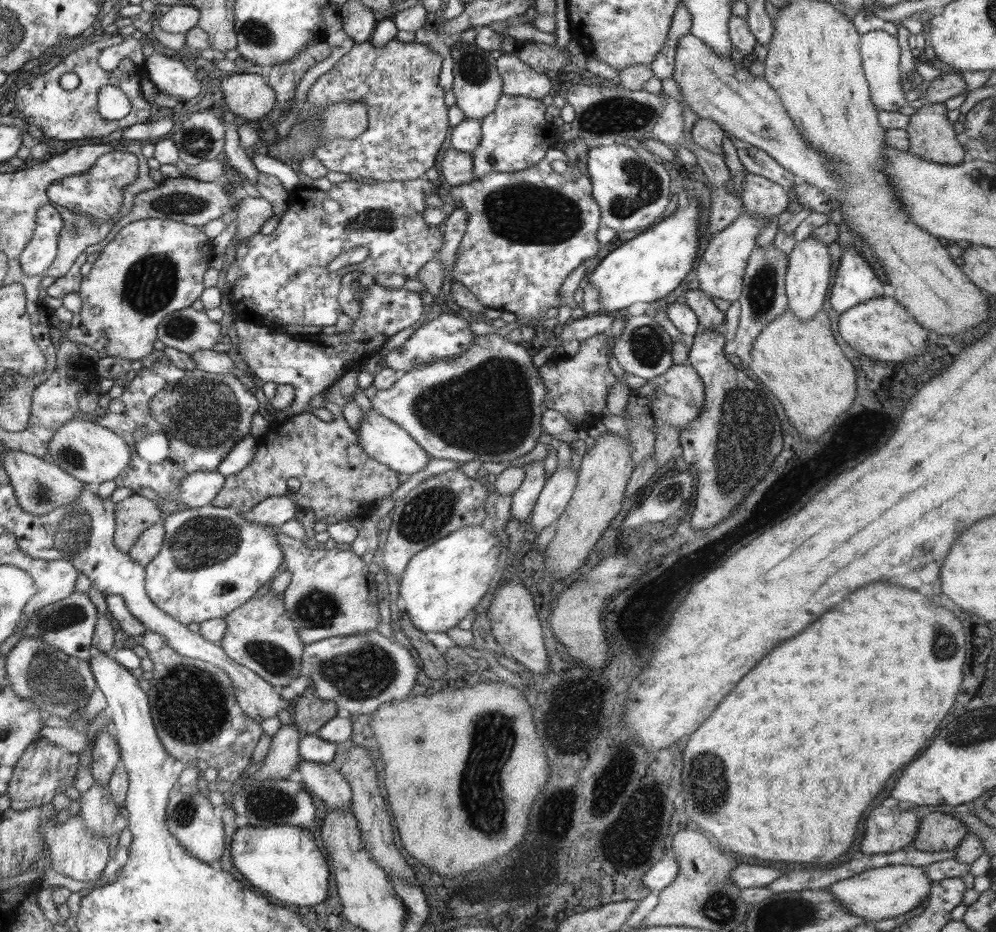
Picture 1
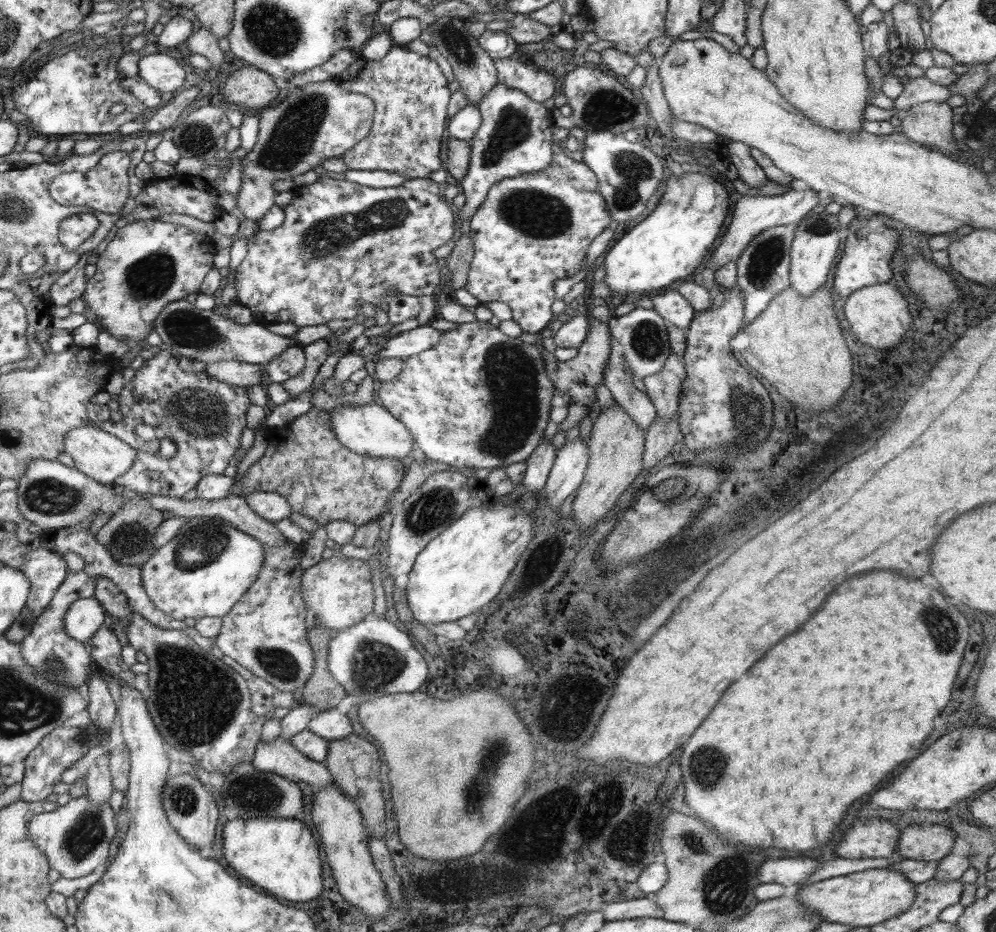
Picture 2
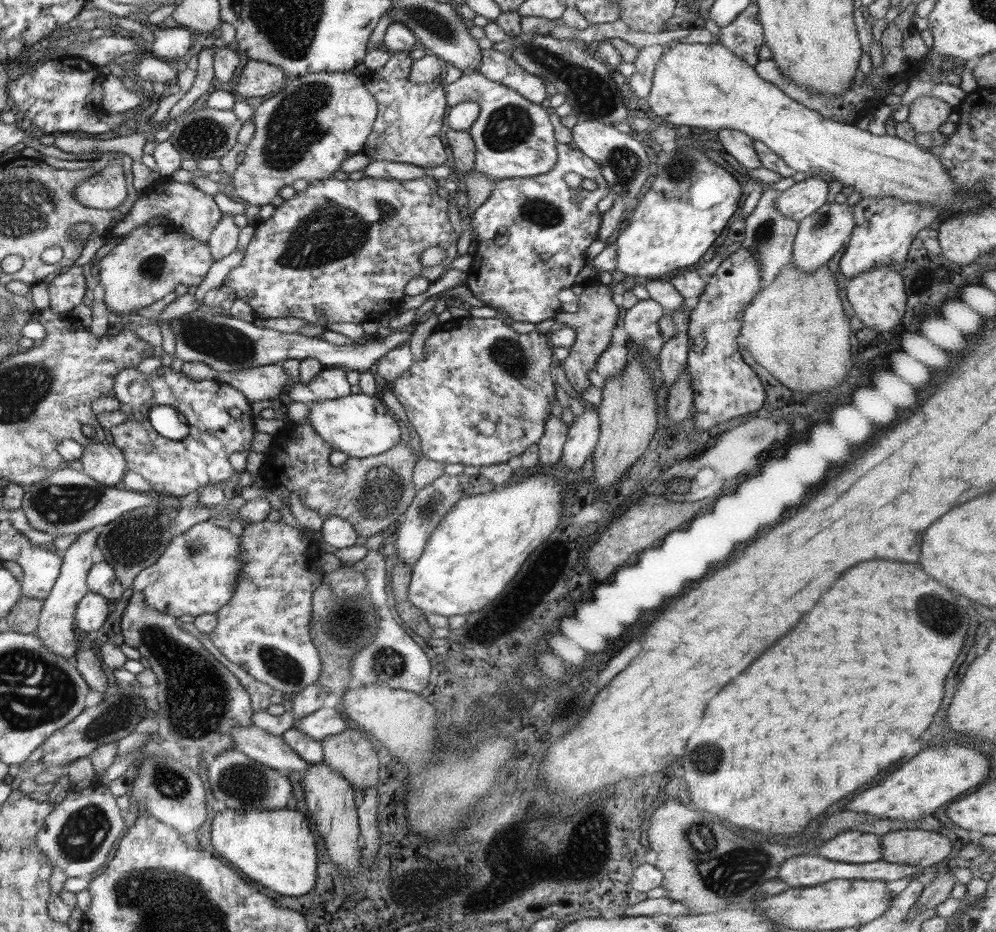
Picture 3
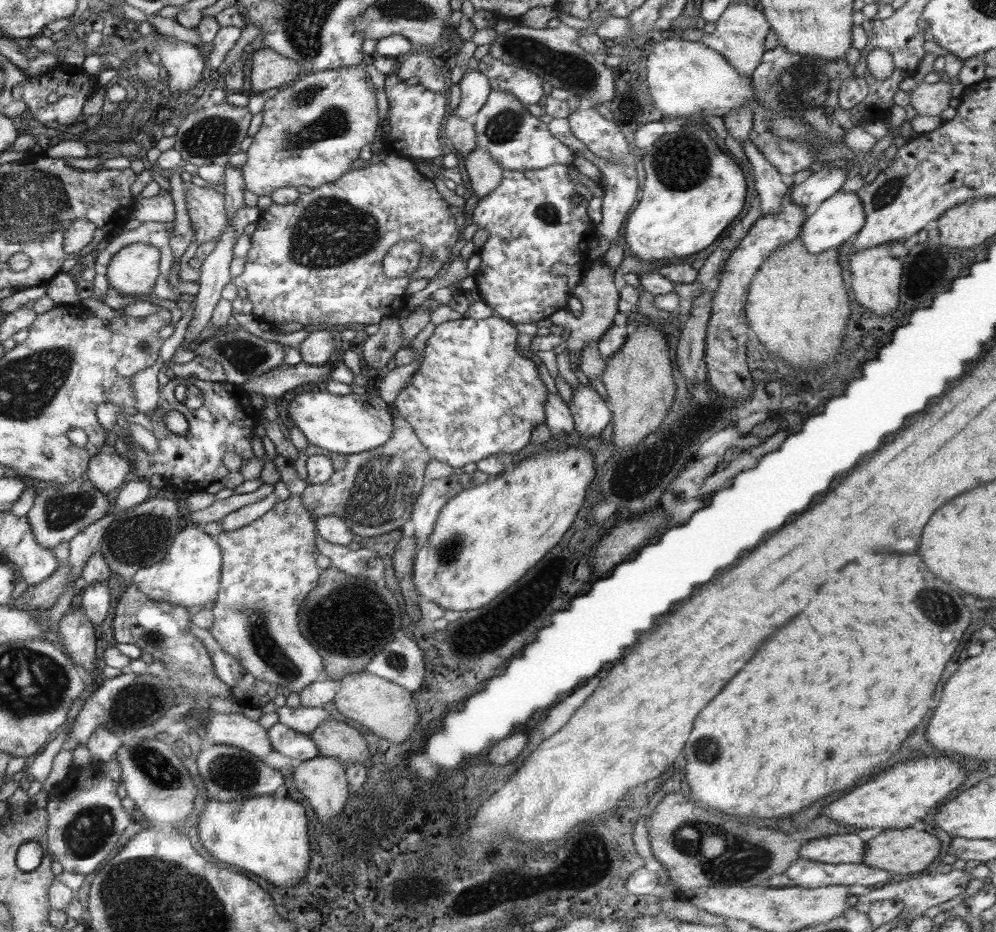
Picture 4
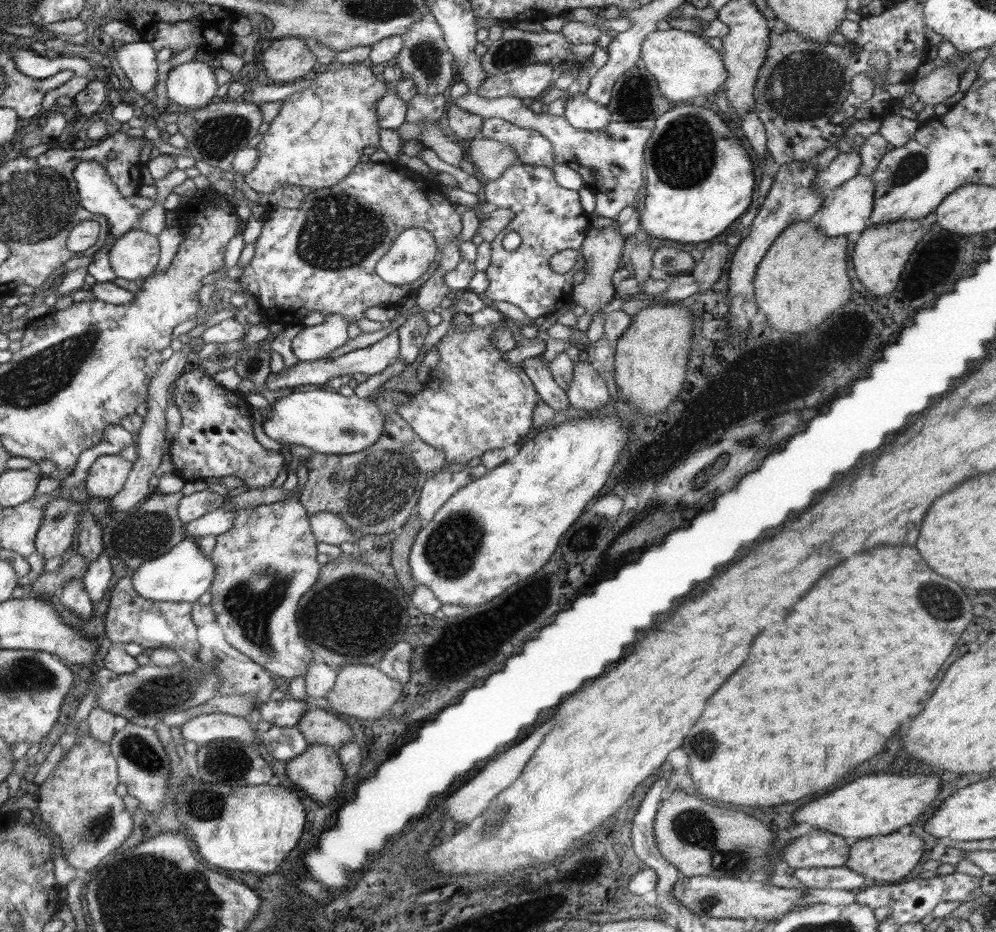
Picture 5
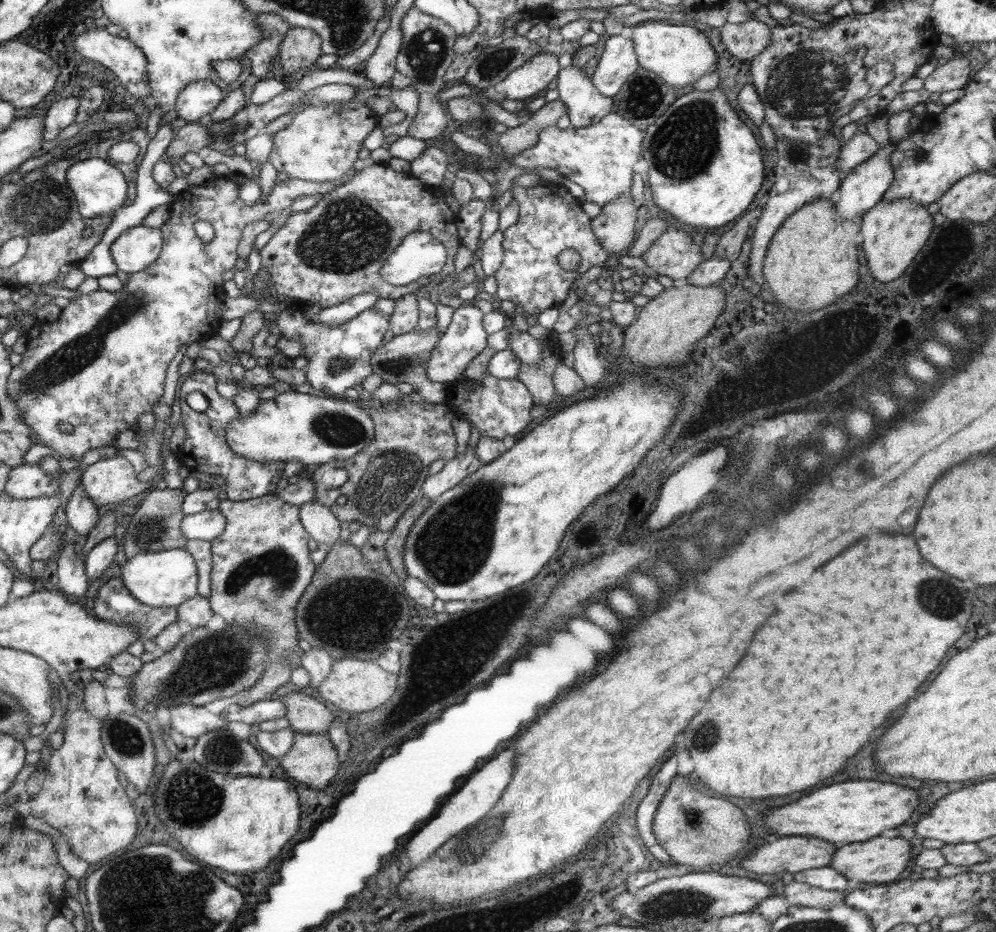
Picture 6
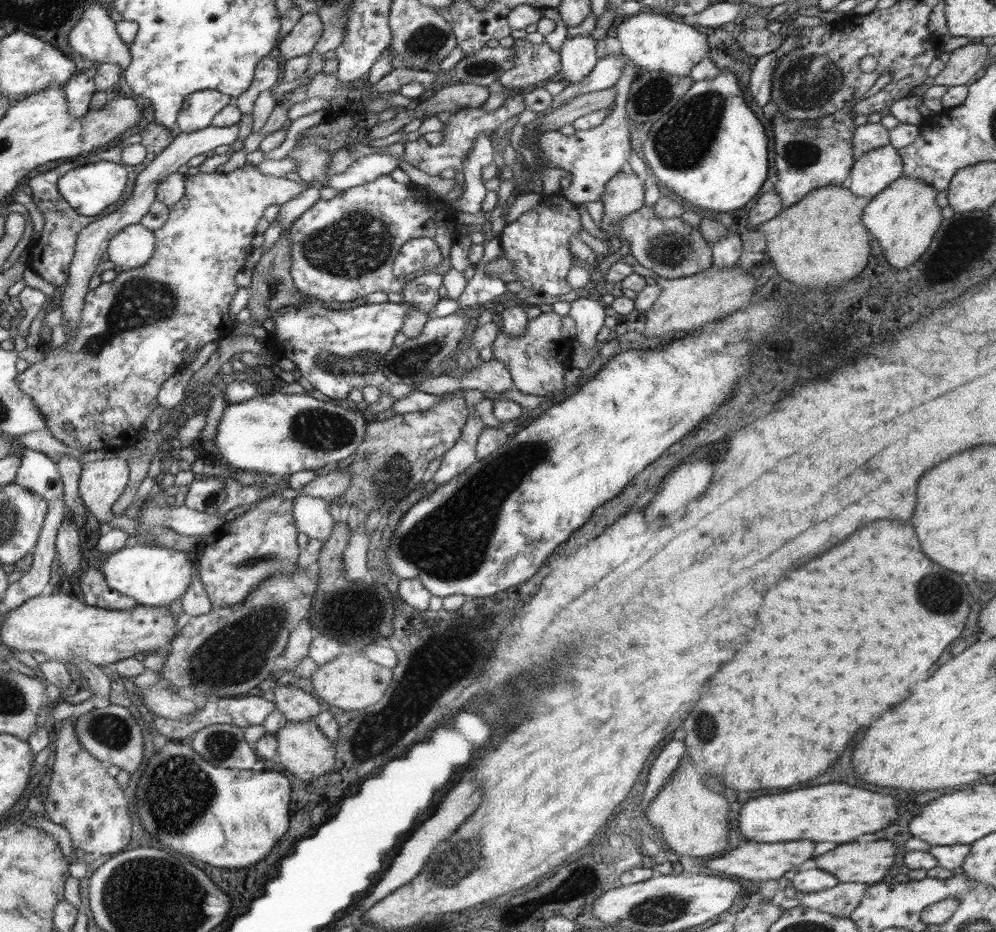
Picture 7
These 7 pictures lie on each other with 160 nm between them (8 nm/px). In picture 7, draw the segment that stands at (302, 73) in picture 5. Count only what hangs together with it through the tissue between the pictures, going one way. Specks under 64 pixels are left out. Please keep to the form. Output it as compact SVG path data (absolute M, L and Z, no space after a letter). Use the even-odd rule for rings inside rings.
M317 12L303 14L295 27L281 37L277 44L278 57L282 60L310 55L314 45L323 35L323 22Z

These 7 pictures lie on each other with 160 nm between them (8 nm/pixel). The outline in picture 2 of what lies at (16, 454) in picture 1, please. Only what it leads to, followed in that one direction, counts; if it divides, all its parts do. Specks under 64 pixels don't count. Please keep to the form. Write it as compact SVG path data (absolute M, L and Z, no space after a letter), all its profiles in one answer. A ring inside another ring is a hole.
M35 460L22 478L17 480L17 504L26 520L40 528L62 530L80 524L82 520L106 512L115 513L125 504L124 498L114 493L114 488L96 482L76 467L68 467L60 461Z

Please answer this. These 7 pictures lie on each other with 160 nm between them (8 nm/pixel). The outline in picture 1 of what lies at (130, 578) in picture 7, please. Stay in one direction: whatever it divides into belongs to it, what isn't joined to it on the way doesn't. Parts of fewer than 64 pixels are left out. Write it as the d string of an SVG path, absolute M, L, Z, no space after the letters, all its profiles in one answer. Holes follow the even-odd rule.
M210 504L198 508L187 508L184 511L176 510L176 512L164 515L162 524L166 524L166 532L170 532L170 537L165 538L165 544L162 545L161 553L153 560L151 564L145 566L145 590L149 597L153 600L153 604L157 608L162 609L168 616L174 617L178 622L192 624L192 622L201 623L212 619L223 619L236 608L242 607L250 598L258 591L258 588L264 586L272 576L278 571L285 561L285 553L282 553L282 545L278 545L278 537L276 537L276 527L265 526L255 521L247 520L242 513L232 507L222 508L218 505Z

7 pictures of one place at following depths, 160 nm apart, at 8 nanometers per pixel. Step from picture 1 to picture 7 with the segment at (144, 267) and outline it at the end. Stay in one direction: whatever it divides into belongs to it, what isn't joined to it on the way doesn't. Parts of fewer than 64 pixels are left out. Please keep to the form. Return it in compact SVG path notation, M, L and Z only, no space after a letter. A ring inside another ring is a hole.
M140 222L126 226L115 234L109 240L107 252L114 264L131 269L148 263L156 248L156 233Z

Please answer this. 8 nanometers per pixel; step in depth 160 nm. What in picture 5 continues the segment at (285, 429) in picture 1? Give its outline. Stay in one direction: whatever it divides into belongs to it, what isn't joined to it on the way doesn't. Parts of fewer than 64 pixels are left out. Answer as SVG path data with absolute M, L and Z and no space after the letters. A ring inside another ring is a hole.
M380 390L375 394L375 403L384 415L384 428L382 436L368 448L345 455L314 452L303 460L309 469L308 482L299 498L310 515L319 512L337 514L349 528L359 530L361 535L402 532L404 523L414 514L429 472L443 470L446 463L443 452L426 444L398 414L397 406L409 398L410 394L397 391ZM333 474L344 477L332 481Z

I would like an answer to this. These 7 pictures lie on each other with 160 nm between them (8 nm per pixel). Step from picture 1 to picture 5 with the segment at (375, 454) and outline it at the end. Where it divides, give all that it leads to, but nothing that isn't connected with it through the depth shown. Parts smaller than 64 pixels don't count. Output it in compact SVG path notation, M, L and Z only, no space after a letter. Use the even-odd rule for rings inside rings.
M324 389L305 392L292 392L278 399L271 406L269 417L263 418L263 431L280 444L298 444L306 446L313 452L324 455L345 455L360 452L374 444L379 436L382 436L384 428L384 415L375 403L375 395L368 398L342 396L340 393L332 393Z

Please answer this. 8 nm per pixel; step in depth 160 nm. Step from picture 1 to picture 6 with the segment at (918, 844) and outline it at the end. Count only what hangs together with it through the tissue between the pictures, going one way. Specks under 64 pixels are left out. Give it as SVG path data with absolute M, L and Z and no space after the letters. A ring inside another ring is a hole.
M872 838L868 842L844 844L837 848L829 867L854 882L888 884L898 880L910 860L912 845L904 838Z

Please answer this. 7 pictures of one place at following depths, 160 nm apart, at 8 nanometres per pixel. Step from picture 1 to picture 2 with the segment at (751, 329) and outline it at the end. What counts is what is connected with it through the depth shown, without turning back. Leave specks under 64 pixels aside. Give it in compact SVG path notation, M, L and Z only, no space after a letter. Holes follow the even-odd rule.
M790 225L786 227L772 227L761 230L750 242L744 247L742 254L737 258L737 285L744 291L745 297L745 324L743 330L748 326L767 306L769 300L774 295L781 293L788 288L790 282L790 265L791 244L795 237L797 227Z

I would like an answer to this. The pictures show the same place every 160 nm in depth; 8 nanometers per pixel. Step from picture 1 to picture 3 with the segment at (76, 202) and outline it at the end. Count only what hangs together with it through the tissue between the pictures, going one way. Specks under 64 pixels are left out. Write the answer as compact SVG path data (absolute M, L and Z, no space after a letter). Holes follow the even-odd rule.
M111 160L102 172L95 174L72 189L78 204L96 210L114 210L126 201L124 169L119 160Z

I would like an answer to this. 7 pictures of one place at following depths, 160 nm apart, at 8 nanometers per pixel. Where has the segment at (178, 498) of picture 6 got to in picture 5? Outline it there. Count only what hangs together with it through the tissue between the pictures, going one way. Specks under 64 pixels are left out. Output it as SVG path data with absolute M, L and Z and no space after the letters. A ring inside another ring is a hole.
M182 492L154 493L136 512L130 512L128 516L120 520L120 524L112 532L112 546L116 556L122 558L128 568L138 570L144 563L166 555L184 541L186 538L184 522L177 512L181 498Z

